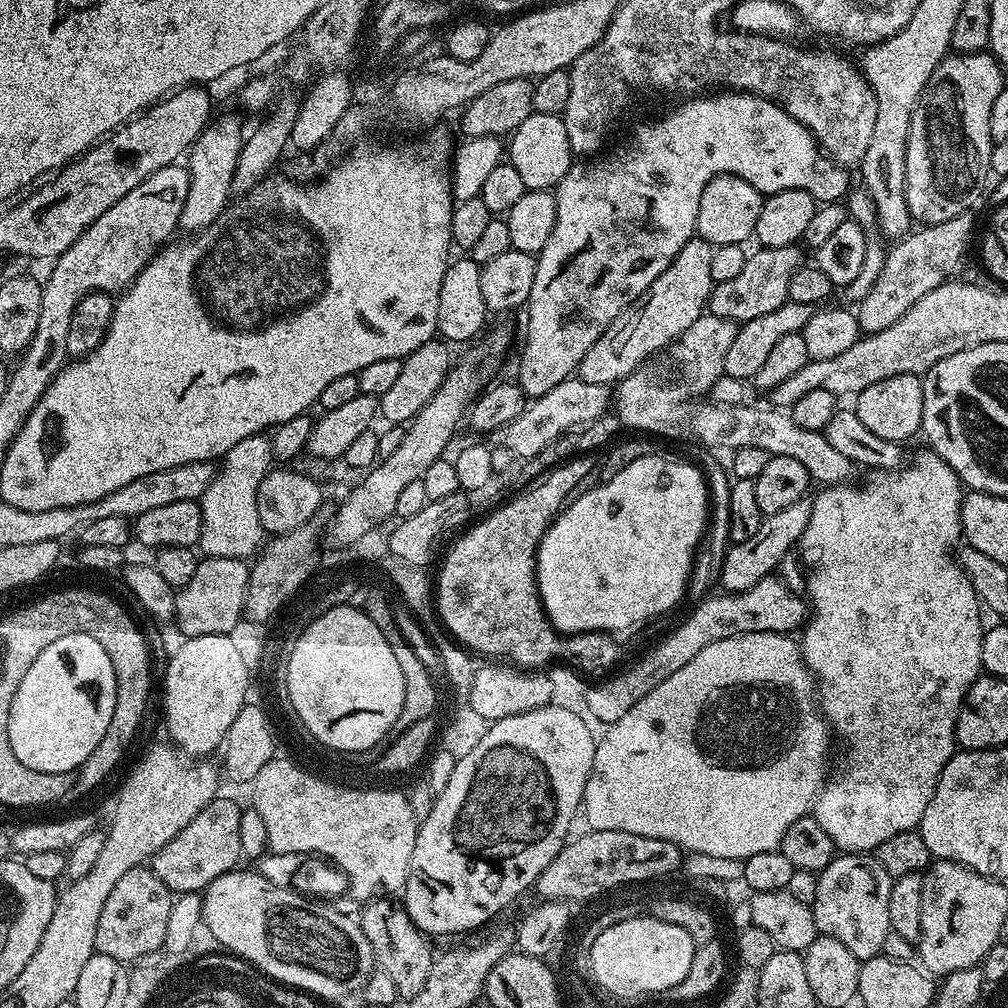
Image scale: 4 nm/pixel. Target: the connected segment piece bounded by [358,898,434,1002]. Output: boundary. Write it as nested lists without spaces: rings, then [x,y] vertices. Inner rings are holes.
[[[373,898],[359,909],[360,929],[366,934],[366,942],[370,942],[370,950],[374,954],[379,971],[390,976],[396,987],[396,995],[401,1001],[412,1000],[430,978],[430,970],[434,959],[434,951],[428,943],[429,937],[416,927],[416,923],[408,917],[408,912],[399,903],[391,904],[388,898]]]

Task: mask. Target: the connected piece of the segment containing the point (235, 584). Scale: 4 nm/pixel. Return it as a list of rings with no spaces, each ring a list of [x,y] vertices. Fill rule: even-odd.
[[[210,556],[201,559],[194,570],[194,578],[175,593],[174,624],[184,631],[185,637],[206,634],[228,634],[245,615],[244,603],[248,597],[249,565],[243,559]]]

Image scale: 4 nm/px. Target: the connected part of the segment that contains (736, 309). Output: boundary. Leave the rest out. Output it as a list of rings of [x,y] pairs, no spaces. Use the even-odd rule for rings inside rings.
[[[796,244],[781,248],[760,246],[757,249],[749,255],[746,267],[734,279],[713,284],[707,307],[711,315],[743,322],[750,318],[762,318],[762,314],[770,314],[770,310],[778,310],[778,306],[787,302],[790,278],[794,278],[796,271],[805,263],[805,253]]]

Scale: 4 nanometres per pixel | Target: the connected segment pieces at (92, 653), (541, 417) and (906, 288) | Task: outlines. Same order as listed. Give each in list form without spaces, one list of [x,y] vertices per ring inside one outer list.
[[[84,633],[59,638],[26,670],[10,706],[9,738],[18,762],[31,770],[75,773],[102,740],[114,708],[114,669],[101,643]]]
[[[579,378],[563,380],[558,382],[558,386],[554,386],[554,390],[546,390],[546,394],[525,403],[524,409],[513,421],[494,430],[490,434],[491,443],[506,446],[506,450],[521,461],[529,460],[534,458],[534,454],[546,450],[546,446],[550,446],[550,442],[560,436],[590,425],[607,415],[613,400],[614,392],[609,385],[586,382]]]
[[[967,211],[954,214],[954,218],[946,218],[946,222],[917,227],[909,231],[907,236],[899,237],[893,243],[896,245],[893,248],[891,245],[885,251],[878,282],[870,286],[870,294],[860,299],[855,309],[861,333],[881,332],[894,326],[894,322],[898,322],[898,318],[902,318],[902,314],[906,314],[906,310],[910,310],[910,306],[922,298],[922,294],[930,294],[930,290],[947,284],[959,273],[956,271],[972,240],[972,215],[971,211]]]

